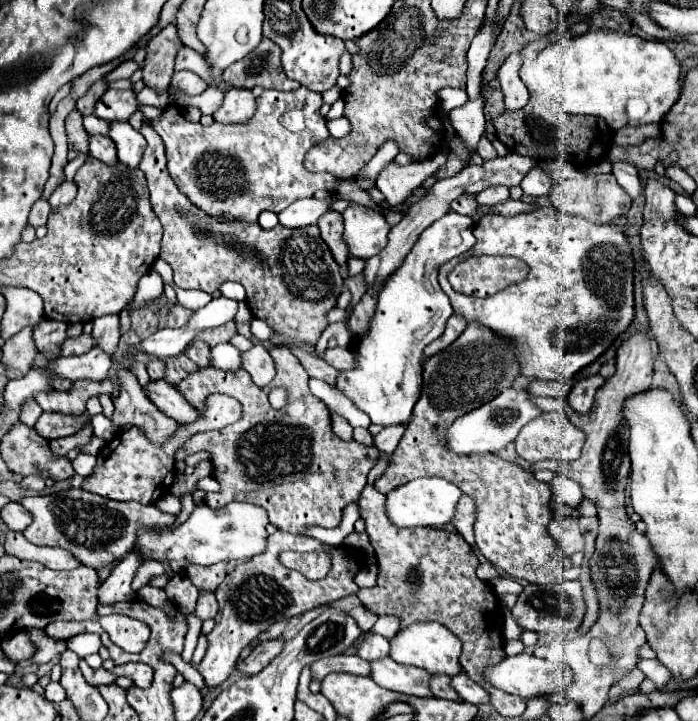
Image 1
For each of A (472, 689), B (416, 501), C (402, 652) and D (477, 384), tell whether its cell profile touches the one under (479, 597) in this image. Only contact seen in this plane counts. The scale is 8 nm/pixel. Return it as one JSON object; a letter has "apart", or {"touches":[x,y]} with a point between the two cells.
{"A":{"touches":[471,678]},"B":{"touches":[403,526]},"C":{"touches":[447,630]},"D":{"touches":[378,490]}}

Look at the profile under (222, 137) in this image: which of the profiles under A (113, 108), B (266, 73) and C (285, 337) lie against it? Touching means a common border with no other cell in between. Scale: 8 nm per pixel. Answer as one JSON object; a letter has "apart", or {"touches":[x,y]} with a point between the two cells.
{"A":{"touches":[155,118]},"B":{"touches":[282,90]},"C":{"touches":[171,176]}}

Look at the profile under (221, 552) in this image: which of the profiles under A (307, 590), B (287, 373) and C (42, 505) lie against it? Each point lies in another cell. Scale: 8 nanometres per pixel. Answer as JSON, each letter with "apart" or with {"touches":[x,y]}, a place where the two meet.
{"A":{"touches":[257,554]},"B":{"touches":[237,501]},"C":{"touches":[147,527]}}

